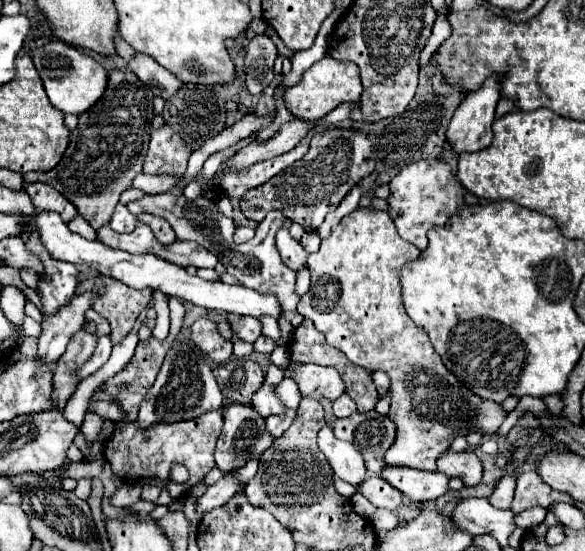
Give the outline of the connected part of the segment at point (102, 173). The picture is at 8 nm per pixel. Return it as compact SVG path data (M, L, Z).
M113 71L103 97L83 115L79 115L79 127L71 133L71 143L57 167L45 173L25 173L23 183L47 183L65 195L77 209L77 213L97 231L109 225L115 205L131 181L143 171L147 155L149 135L153 119L153 93L147 85L139 83L139 77L131 71Z

